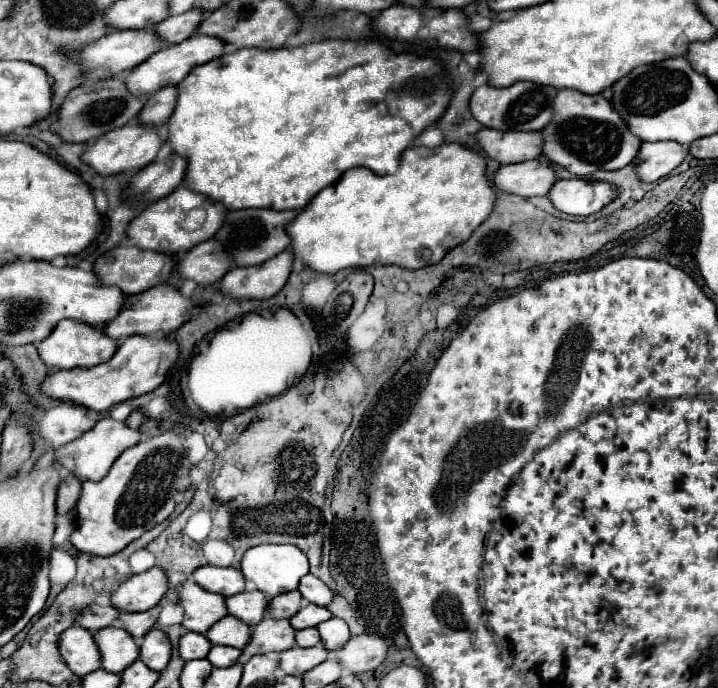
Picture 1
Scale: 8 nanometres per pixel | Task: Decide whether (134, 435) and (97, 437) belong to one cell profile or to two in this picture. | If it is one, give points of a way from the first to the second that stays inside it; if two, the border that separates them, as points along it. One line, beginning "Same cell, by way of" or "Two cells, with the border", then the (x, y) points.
Same cell, by way of (115, 437)

